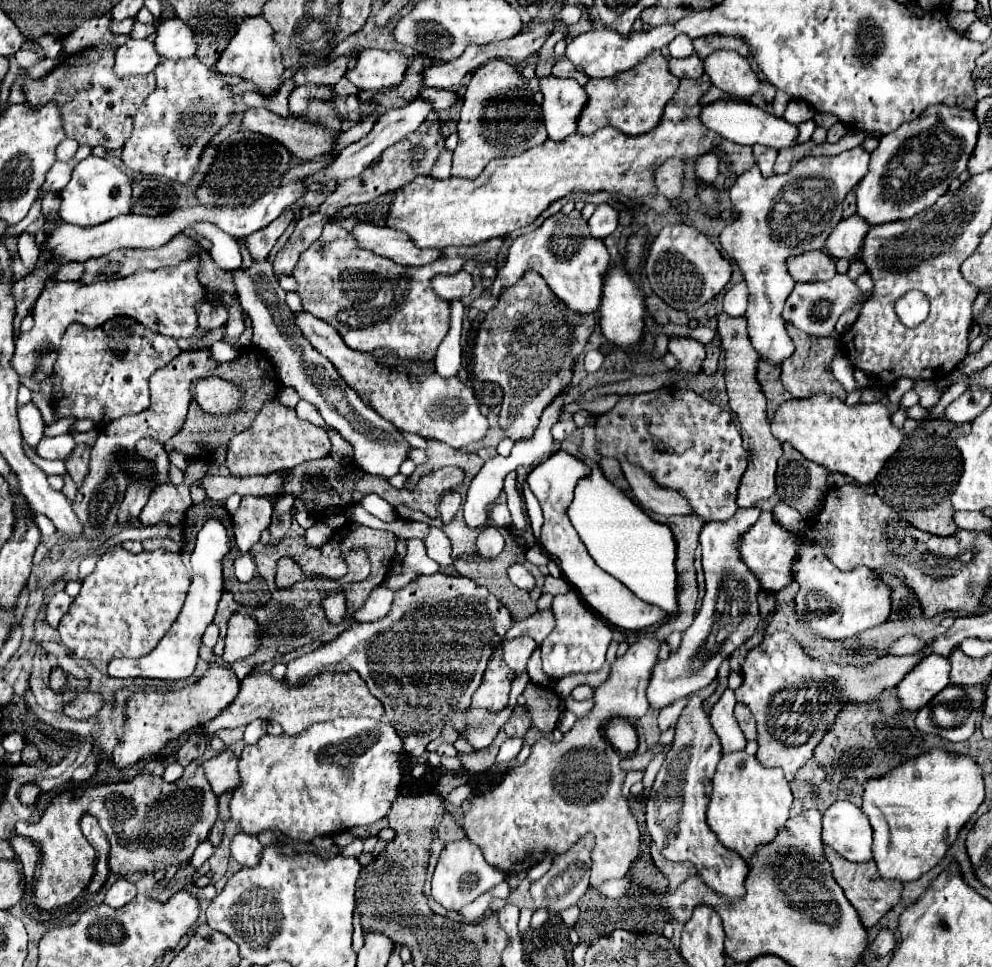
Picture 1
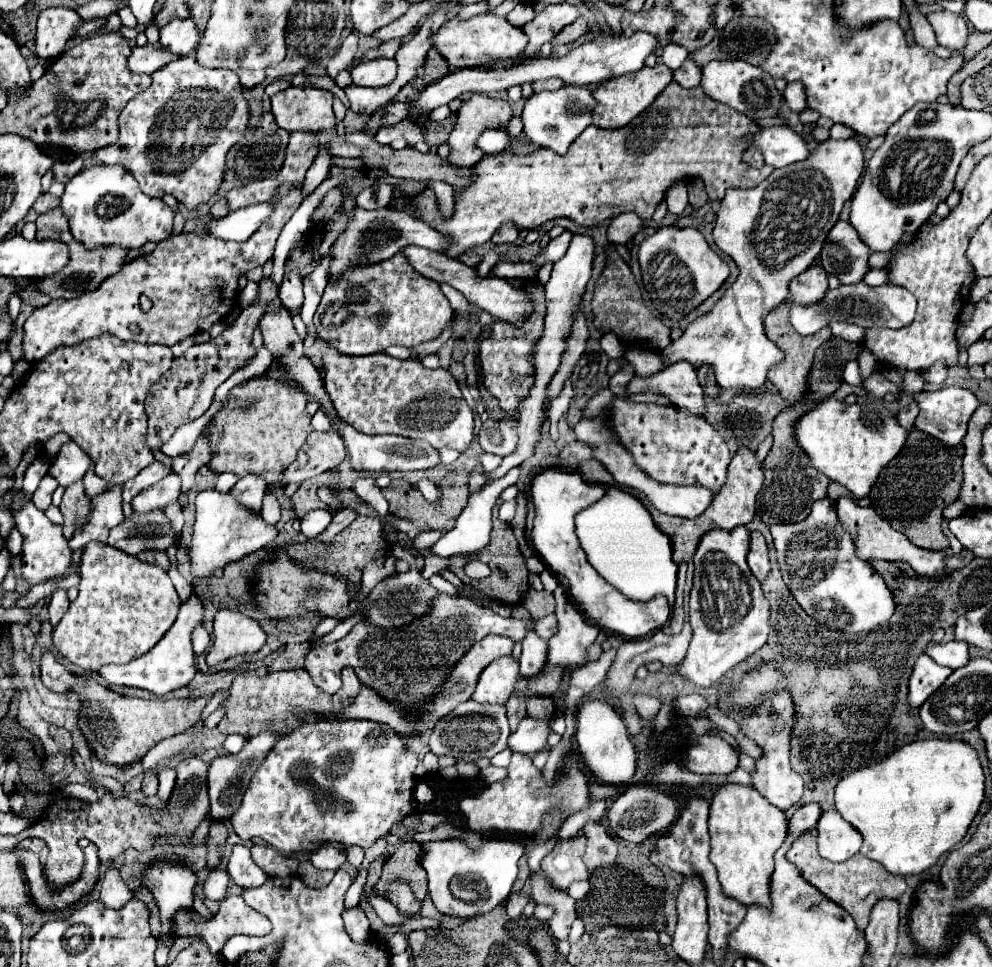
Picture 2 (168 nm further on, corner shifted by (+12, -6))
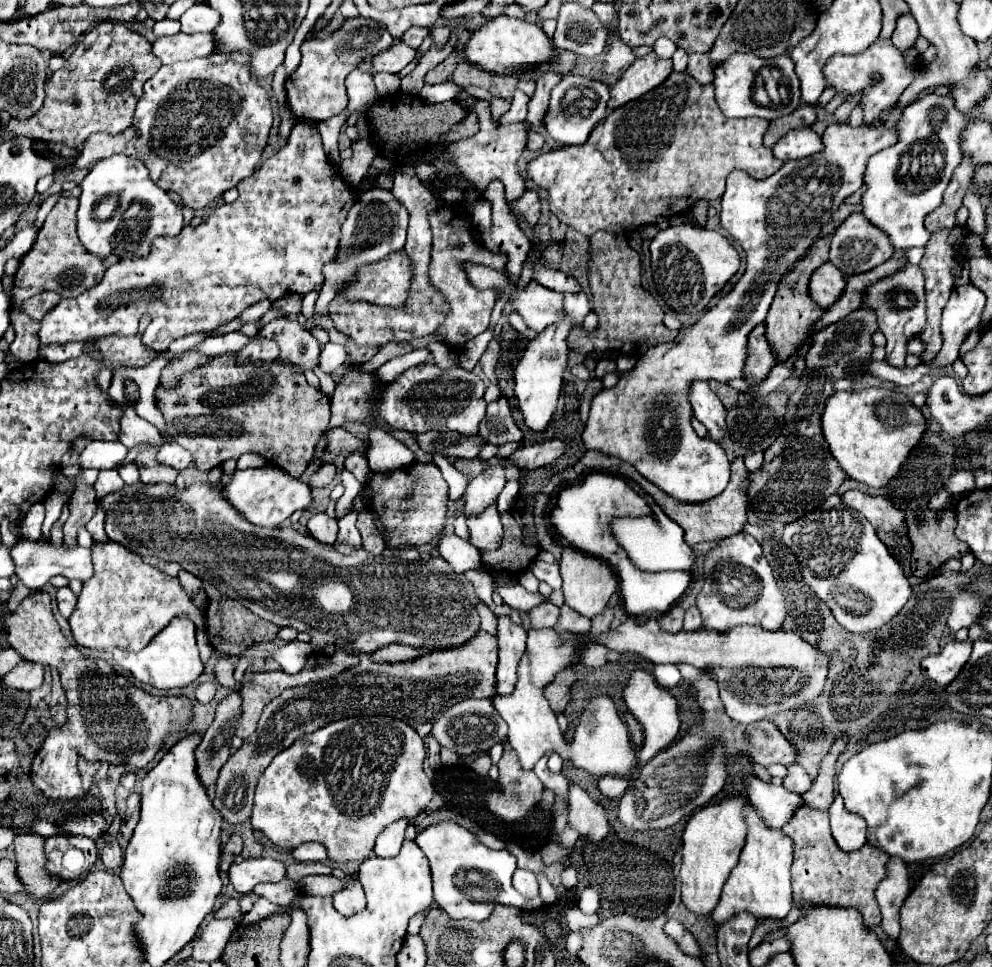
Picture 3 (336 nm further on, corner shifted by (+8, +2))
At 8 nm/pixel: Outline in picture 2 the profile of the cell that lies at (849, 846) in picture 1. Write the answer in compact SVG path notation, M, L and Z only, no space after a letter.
M837 810L823 812L817 824L819 854L831 862L845 862L861 848L861 836L839 816Z

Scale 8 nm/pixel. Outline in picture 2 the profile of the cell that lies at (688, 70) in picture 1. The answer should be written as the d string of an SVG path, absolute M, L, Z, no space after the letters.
M685 60L683 66L673 72L673 82L683 88L695 88L701 82L701 68L693 60Z

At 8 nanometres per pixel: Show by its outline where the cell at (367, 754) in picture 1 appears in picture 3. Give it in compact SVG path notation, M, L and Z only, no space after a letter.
M363 716L363 718L345 718L345 720L337 720L331 722L327 726L323 726L321 730L313 732L313 734L305 734L303 738L299 738L291 748L279 752L273 762L267 766L267 770L263 772L263 776L257 782L257 790L255 790L255 806L253 806L253 814L251 814L251 824L255 830L261 830L275 846L279 848L295 848L303 842L319 842L327 848L329 860L337 862L337 864L345 864L345 862L361 862L365 858L369 858L369 854L373 852L375 846L375 838L395 820L399 818L409 818L413 820L417 814L421 814L427 804L431 802L435 790L433 790L433 782L427 778L425 770L423 770L423 762L427 756L427 748L423 738L403 720L395 720L395 718L387 718L387 716Z

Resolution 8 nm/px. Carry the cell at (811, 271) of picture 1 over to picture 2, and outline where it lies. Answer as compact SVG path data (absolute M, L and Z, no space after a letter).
M823 266L807 268L807 272L801 272L795 280L791 280L789 292L799 304L819 302L827 292L827 272L823 272Z

